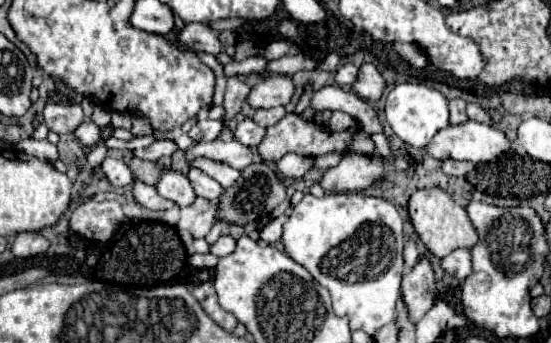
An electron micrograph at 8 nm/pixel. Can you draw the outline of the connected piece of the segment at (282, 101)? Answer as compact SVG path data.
M269 75L267 79L255 83L247 95L247 103L253 109L287 105L293 97L293 83L285 75Z

